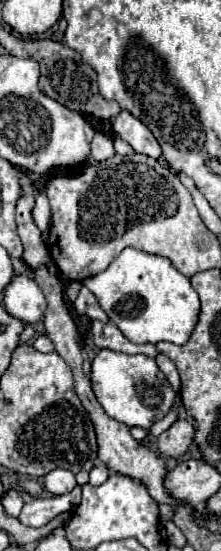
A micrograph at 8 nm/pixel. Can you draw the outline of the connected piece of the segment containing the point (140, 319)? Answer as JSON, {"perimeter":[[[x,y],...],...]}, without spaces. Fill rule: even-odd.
{"perimeter":[[[129,246],[109,264],[105,272],[83,280],[83,284],[97,296],[109,320],[119,326],[131,342],[157,344],[165,340],[173,344],[187,344],[198,322],[199,296],[189,278],[183,276],[165,256],[147,254]]]}

